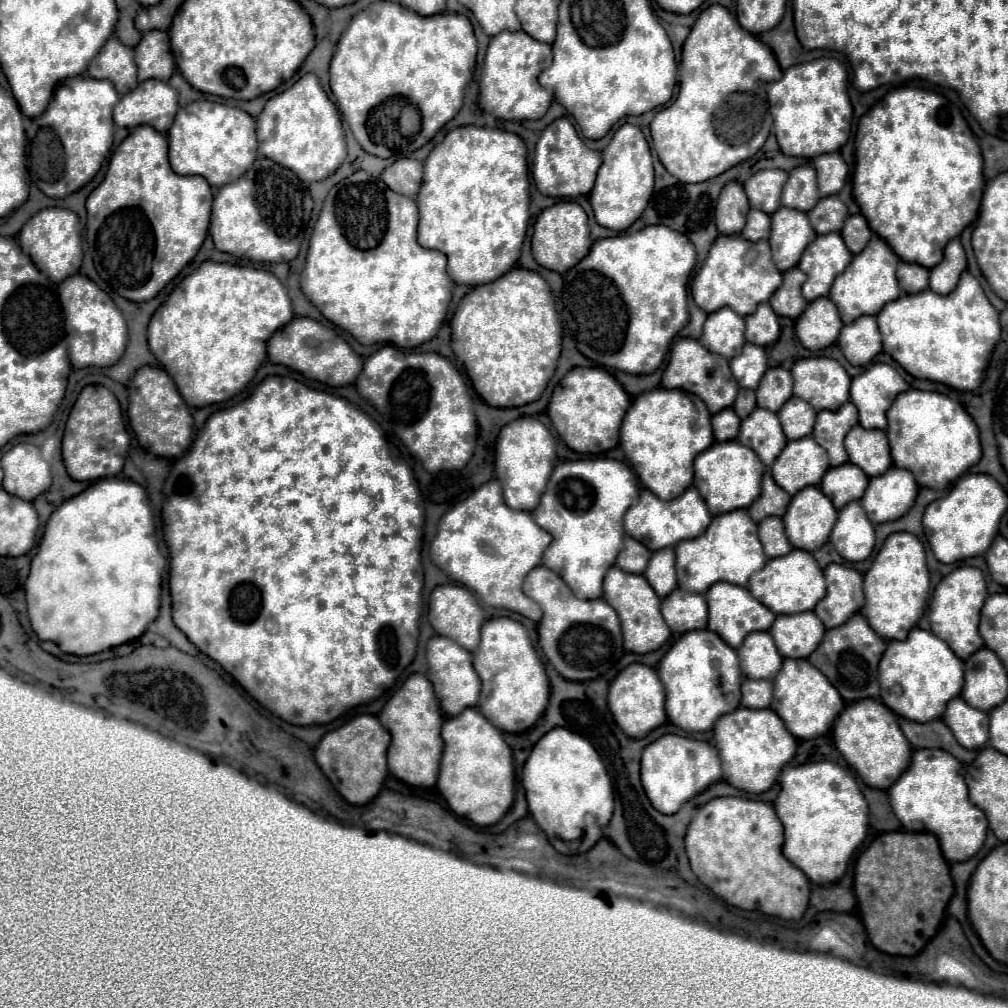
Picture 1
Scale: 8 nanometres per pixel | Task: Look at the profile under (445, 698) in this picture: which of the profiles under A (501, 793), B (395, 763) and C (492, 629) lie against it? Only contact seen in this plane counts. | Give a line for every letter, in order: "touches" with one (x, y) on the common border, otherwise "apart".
A: touches (457, 714)
B: touches (432, 685)
C: touches (474, 667)

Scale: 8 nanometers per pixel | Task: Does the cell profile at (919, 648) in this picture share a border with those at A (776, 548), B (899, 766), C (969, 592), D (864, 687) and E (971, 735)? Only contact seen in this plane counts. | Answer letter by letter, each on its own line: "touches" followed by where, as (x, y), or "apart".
A: apart
B: touches (889, 707)
C: touches (946, 644)
D: touches (877, 671)
E: touches (947, 704)

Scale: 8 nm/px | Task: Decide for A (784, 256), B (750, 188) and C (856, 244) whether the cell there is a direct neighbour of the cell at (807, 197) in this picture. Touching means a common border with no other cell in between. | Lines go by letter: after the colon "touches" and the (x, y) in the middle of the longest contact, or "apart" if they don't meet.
A: touches (792, 209)
B: touches (782, 188)
C: apart

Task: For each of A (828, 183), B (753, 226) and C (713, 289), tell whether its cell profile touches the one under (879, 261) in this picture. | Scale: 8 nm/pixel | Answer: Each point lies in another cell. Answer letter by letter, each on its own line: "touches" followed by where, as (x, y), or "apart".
A: apart
B: apart
C: apart

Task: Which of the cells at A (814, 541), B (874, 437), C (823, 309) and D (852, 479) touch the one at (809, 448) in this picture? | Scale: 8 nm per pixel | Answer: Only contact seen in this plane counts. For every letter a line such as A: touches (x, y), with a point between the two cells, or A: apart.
A: touches (804, 487)
B: apart
C: apart
D: touches (823, 476)

